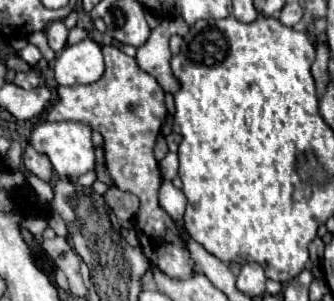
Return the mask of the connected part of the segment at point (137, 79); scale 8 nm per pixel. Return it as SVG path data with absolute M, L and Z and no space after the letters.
M105 46L103 56L105 74L95 84L57 88L59 102L49 110L47 120L81 122L103 136L105 168L111 180L119 190L131 192L139 198L139 210L133 216L133 222L141 250L149 258L149 264L175 280L191 278L199 272L199 268L185 246L181 226L159 206L157 200L163 178L159 172L159 164L153 156L153 146L167 116L163 90L155 78L147 76L147 72L143 72L133 58L125 56L115 46Z

